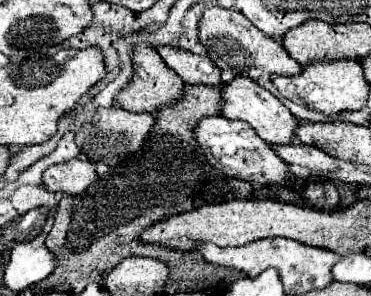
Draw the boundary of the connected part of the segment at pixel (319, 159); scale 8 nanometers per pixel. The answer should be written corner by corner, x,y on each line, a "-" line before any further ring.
302,143
272,145
272,149
288,165
300,165
300,167
306,167
306,169
322,171
322,173
336,171
336,167
338,167
338,161
334,157
326,155
324,151
320,151
316,147
308,147
308,145
302,145

